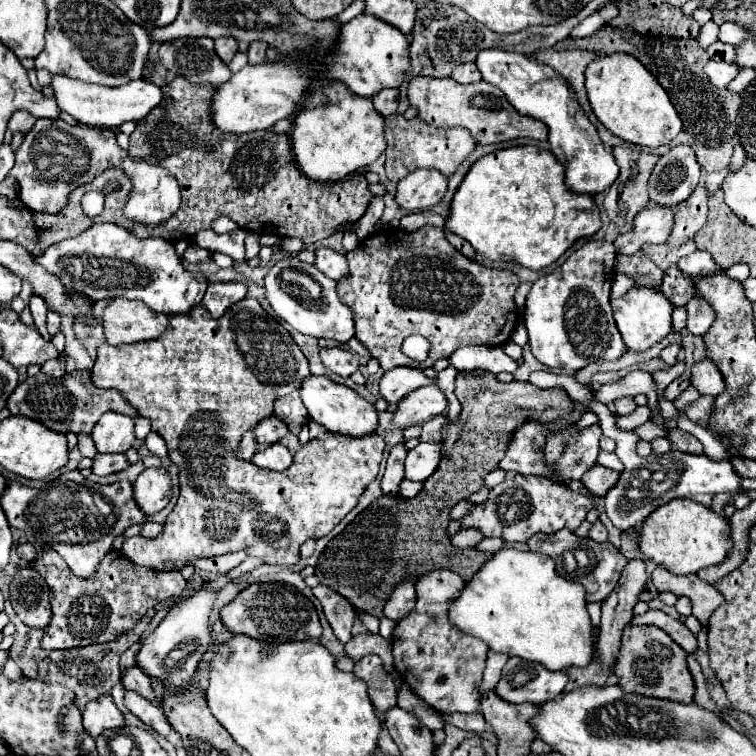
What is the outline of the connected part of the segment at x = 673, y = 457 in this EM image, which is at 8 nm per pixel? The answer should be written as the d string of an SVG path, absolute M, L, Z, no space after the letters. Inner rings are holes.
M599 403L597 409L593 409L599 417L599 425L603 429L605 437L615 439L617 443L617 457L625 465L623 473L619 475L619 481L607 491L607 517L619 531L629 531L633 527L639 527L657 507L669 503L677 497L691 497L697 493L733 493L739 489L741 477L731 469L729 461L711 461L705 455L689 455L689 453L663 453L649 457L637 455L637 437L633 439L633 431L621 431L615 427L615 417L607 409L607 405Z

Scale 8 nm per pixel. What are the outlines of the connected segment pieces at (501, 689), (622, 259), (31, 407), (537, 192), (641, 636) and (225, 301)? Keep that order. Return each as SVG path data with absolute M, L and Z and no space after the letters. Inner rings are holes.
M509 657L501 671L495 693L511 703L541 705L563 693L567 675L563 671L551 673L539 663L525 661L521 657Z
M637 251L633 255L617 255L615 271L635 277L637 287L659 289L663 279L663 271L643 251Z
M73 371L63 375L61 379L49 377L45 373L37 373L33 377L27 377L23 383L17 385L17 389L7 399L7 409L11 415L25 415L29 419L35 419L43 425L47 425L53 431L59 433L91 433L91 425L99 421L99 417L107 411L117 411L123 415L135 415L135 409L115 393L115 389L99 389L91 383L89 371Z
M525 145L489 153L469 169L445 227L493 261L507 257L537 271L557 261L577 239L595 235L601 219L591 195L567 189L565 167L551 151Z
M627 625L623 629L621 653L613 671L619 679L617 685L625 693L649 695L671 701L693 701L695 685L687 667L687 653L659 627Z
M227 281L227 283L211 283L207 287L207 293L203 297L203 305L209 309L211 317L219 319L227 307L233 303L245 299L247 295L247 285L239 281Z

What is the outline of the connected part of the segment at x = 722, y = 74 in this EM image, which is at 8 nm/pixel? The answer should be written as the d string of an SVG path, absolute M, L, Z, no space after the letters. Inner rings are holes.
M709 61L705 65L705 73L711 79L715 87L727 87L739 73L737 65L733 63L723 63L723 61Z

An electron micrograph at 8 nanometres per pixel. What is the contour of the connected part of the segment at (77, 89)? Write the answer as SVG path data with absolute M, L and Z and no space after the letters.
M53 75L51 87L55 89L55 99L61 111L73 115L83 125L105 127L105 129L117 129L119 125L127 121L143 119L163 99L161 87L157 87L151 81L143 81L143 79L131 81L121 87L103 87L103 85L89 85L83 81L75 81L65 75Z

